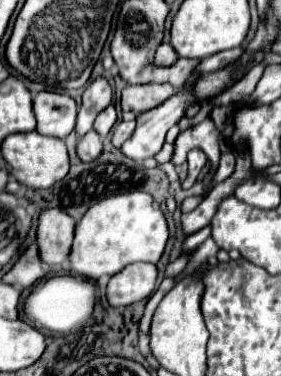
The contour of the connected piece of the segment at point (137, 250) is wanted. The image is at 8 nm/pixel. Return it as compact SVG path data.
M143 192L117 194L117 196L105 198L103 202L97 202L95 206L91 206L83 214L83 218L77 222L77 226L75 226L75 238L73 238L73 246L71 246L71 254L69 254L71 270L73 270L73 274L85 276L89 280L97 280L101 276L113 276L115 272L123 270L123 266L133 264L133 262L151 262L151 264L157 264L157 260L161 258L161 254L165 250L167 238L169 238L169 230L167 230L165 216L153 204L153 198L149 194L143 194Z

